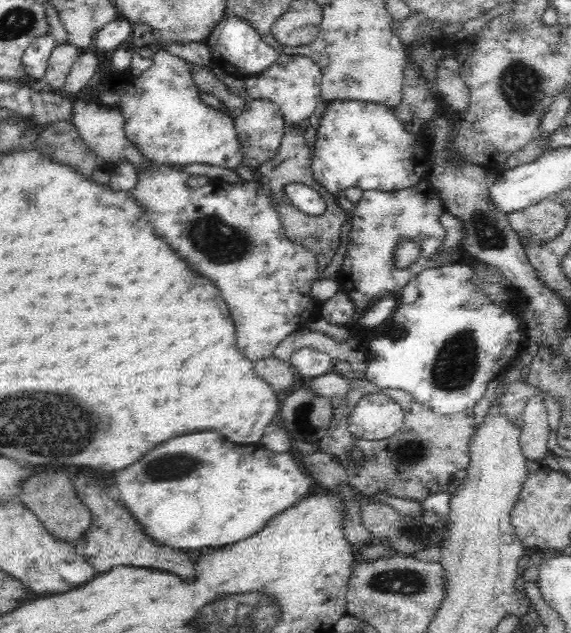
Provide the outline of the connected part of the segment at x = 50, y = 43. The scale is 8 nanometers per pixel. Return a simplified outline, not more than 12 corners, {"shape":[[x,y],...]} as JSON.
{"shape":[[51,34],[30,43],[23,69],[42,81],[58,45]]}

